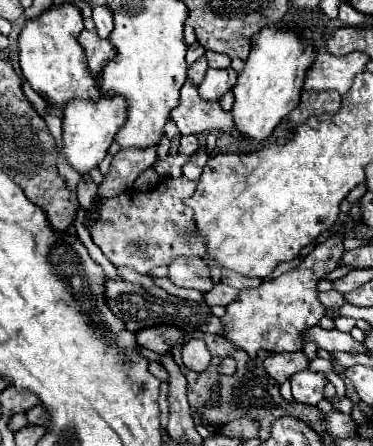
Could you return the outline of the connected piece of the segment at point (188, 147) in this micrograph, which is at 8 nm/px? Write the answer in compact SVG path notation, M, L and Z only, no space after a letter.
M182 135L180 137L180 153L194 153L200 147L196 135Z

